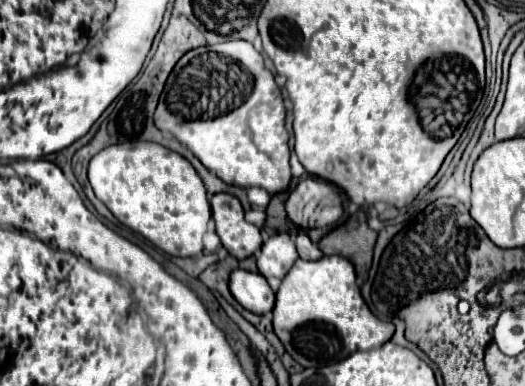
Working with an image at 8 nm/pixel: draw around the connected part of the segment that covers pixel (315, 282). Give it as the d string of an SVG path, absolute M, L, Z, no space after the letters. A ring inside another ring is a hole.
M322 256L320 260L296 260L288 274L282 278L282 284L276 292L276 304L272 310L274 334L280 338L286 352L304 368L318 368L326 364L334 364L354 354L356 350L378 348L388 342L394 334L394 324L378 320L366 302L362 300L360 288L356 286L354 266L342 256Z

